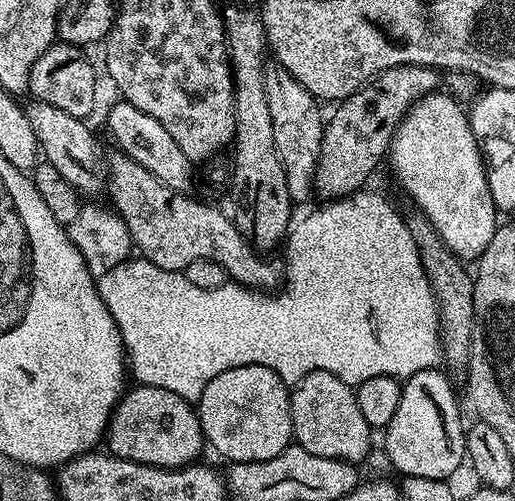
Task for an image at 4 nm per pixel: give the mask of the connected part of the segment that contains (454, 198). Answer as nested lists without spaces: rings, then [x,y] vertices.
[[[439,94],[423,96],[402,117],[388,149],[387,165],[389,163],[393,170],[398,185],[413,198],[412,206],[419,208],[428,217],[447,249],[451,249],[451,253],[462,261],[476,261],[481,258],[487,245],[491,245],[491,237],[499,226],[499,212],[487,185],[485,161],[481,158],[475,133],[471,133],[466,108],[452,94]]]

